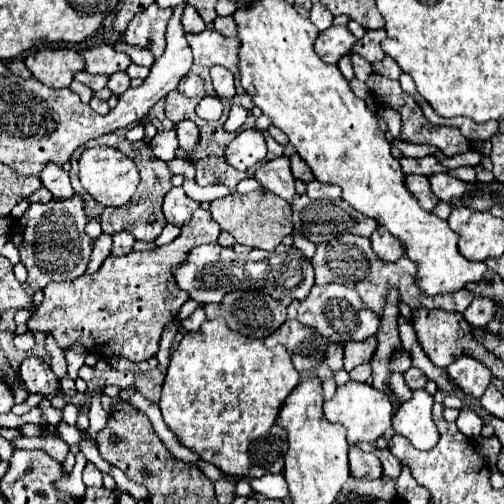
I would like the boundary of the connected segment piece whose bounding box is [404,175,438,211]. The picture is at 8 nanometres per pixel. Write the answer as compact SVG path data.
M406 175L404 183L406 183L406 189L418 199L418 203L420 203L420 207L424 211L432 211L434 209L434 205L438 203L438 197L434 197L426 177L422 177L422 175Z

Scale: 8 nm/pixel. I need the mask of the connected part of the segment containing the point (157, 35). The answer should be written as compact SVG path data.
M156 3L150 5L130 21L124 41L150 49L154 57L160 57L166 49L166 25L170 15L172 9L158 9Z

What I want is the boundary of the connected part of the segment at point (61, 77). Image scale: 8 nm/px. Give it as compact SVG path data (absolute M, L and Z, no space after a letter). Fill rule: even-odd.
M40 49L24 59L30 73L48 87L68 87L76 71L84 69L82 57L74 49Z

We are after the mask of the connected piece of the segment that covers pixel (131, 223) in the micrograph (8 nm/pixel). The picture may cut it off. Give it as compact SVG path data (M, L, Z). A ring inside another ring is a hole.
M114 133L102 135L102 137L98 137L96 141L98 141L98 143L104 143L104 145L118 147L122 153L134 153L134 155L136 155L134 161L136 161L136 165L138 165L140 175L144 177L144 181L142 181L142 185L138 185L134 197L128 201L128 205L122 205L122 207L100 207L100 205L84 191L84 187L80 185L78 167L76 167L76 163L74 163L72 169L70 169L70 179L72 179L74 191L80 193L80 195L84 197L84 201L86 201L86 213L90 213L90 219L92 219L92 217L100 217L100 219L102 219L102 231L104 231L104 233L112 233L112 235L114 235L114 233L118 233L118 231L128 231L128 233L134 235L134 239L154 241L154 239L160 235L160 231L164 229L164 225L166 225L166 219L164 219L164 213L162 213L162 197L172 189L172 183L170 183L172 171L168 169L168 163L162 161L162 159L152 157L152 155L150 155L150 153L152 153L152 147L150 147L148 143L144 143L144 141L130 143L128 139L118 137L118 135L114 135Z

